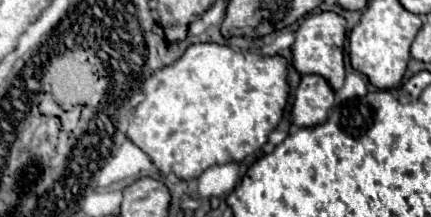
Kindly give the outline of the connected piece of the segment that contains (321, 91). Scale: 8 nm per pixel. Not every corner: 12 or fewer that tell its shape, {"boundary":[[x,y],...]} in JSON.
{"boundary":[[304,75],[292,107],[292,123],[324,123],[334,89],[320,75]]}

